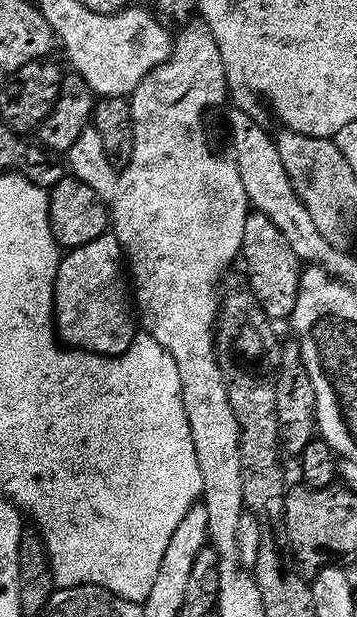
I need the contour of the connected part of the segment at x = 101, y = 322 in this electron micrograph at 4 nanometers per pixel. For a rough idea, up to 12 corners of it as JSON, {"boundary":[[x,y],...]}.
{"boundary":[[111,231],[62,258],[64,346],[121,356],[137,327]]}

